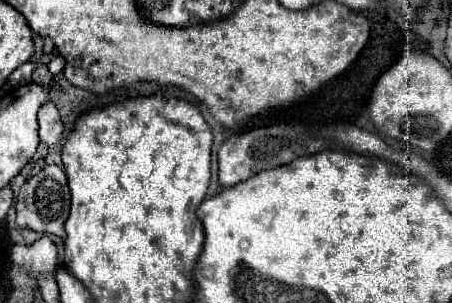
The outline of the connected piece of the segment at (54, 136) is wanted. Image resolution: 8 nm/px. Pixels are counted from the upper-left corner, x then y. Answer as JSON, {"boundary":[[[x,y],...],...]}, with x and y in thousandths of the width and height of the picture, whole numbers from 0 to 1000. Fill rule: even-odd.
{"boundary":[[[117,337],[95,343],[95,356],[82,376],[86,396],[86,455],[100,475],[126,475],[139,442],[139,403],[126,376],[126,356]]]}

